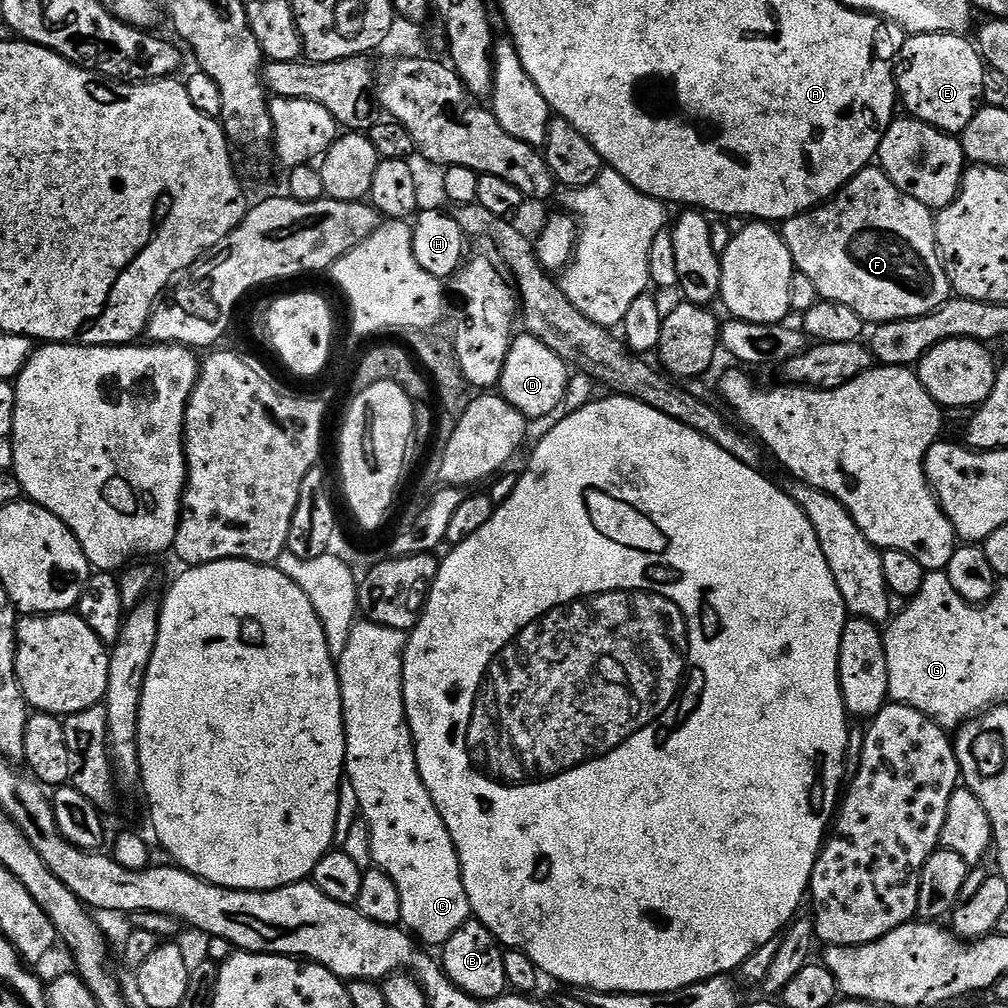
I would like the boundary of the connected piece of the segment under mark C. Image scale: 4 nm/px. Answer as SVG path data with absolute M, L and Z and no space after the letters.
M361 619L350 630L346 650L342 650L338 657L346 734L344 767L347 783L352 784L354 794L358 794L360 816L363 823L364 820L368 823L368 832L372 835L371 863L384 871L398 888L401 899L399 923L414 934L421 945L443 946L450 934L470 919L472 907L470 898L466 898L460 859L450 838L450 830L446 830L446 822L442 822L442 814L438 814L438 806L434 806L430 790L426 790L426 782L422 782L422 774L418 774L416 747L404 705L404 649L407 646L405 633L370 620Z

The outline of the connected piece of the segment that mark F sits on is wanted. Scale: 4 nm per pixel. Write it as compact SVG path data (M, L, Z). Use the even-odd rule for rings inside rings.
M879 166L863 168L832 199L825 200L823 204L811 208L809 212L803 212L794 218L783 221L782 235L792 255L795 271L806 274L806 278L810 278L810 282L814 282L814 286L818 286L818 294L821 298L833 300L842 306L850 306L850 310L854 310L854 314L858 314L863 320L871 322L873 325L885 324L891 320L909 320L937 312L953 295L952 283L948 280L944 262L940 259L940 248L936 244L936 217L933 209L927 208L922 202L918 202L918 198L910 198L906 193L900 192L898 186L894 186L894 182Z

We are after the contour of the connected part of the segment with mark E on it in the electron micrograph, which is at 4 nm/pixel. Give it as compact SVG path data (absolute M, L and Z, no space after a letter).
M912 34L900 48L894 65L899 103L907 115L934 126L939 132L959 134L981 107L986 65L979 47L964 34Z

